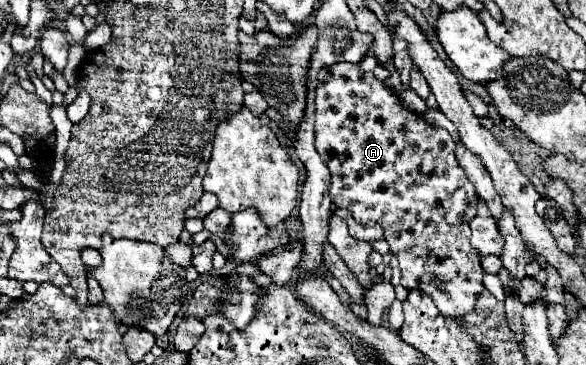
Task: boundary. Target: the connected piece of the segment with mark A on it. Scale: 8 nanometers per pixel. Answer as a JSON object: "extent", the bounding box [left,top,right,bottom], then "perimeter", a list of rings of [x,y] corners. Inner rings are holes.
{"extent":[315,62,485,316],"perimeter":[[[339,62],[333,66],[327,66],[325,70],[319,70],[319,86],[317,86],[317,98],[315,98],[315,148],[321,154],[323,162],[327,164],[329,172],[331,172],[331,198],[333,204],[337,208],[347,208],[351,212],[351,216],[357,222],[369,222],[375,220],[383,232],[385,232],[385,240],[391,246],[391,252],[397,256],[399,260],[399,268],[401,268],[401,286],[407,290],[423,290],[425,294],[431,296],[431,300],[435,302],[435,306],[441,310],[441,314],[445,316],[463,316],[473,312],[475,308],[475,300],[477,296],[485,290],[483,288],[483,268],[479,262],[479,254],[477,250],[473,250],[473,246],[469,244],[469,220],[475,216],[475,208],[477,208],[477,192],[473,190],[473,184],[469,182],[469,178],[465,178],[465,172],[457,166],[457,158],[453,154],[453,138],[449,136],[449,132],[445,128],[433,126],[429,122],[425,122],[425,118],[417,112],[407,110],[401,100],[397,98],[397,94],[381,80],[377,80],[371,72],[363,72],[359,66],[353,66],[349,62]]]}

